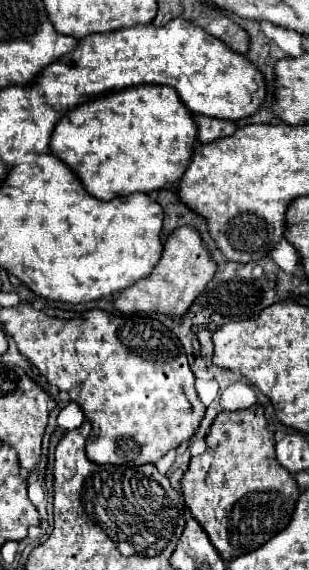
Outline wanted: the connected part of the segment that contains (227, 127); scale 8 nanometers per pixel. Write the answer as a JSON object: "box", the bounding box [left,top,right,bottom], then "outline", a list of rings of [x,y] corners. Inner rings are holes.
{"box":[192,116,236,142],"outline":[[[192,116],[194,122],[198,124],[198,142],[214,142],[218,136],[230,136],[232,130],[236,128],[234,122],[226,120],[216,120],[210,116]]]}

